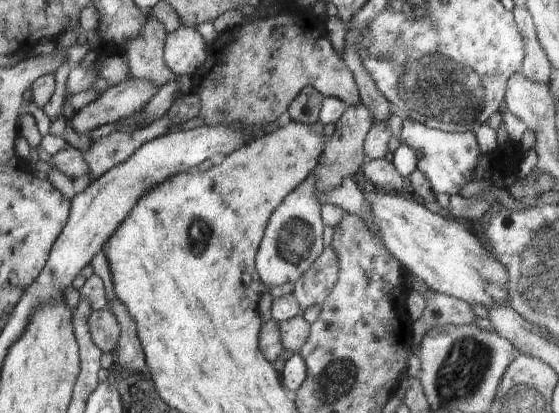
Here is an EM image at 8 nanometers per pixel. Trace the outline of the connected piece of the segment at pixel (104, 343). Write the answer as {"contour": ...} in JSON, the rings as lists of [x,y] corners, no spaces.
{"contour":[[[94,310],[87,315],[89,335],[92,337],[95,346],[102,352],[113,353],[117,350],[117,343],[120,342],[120,323],[112,315],[110,310]]]}

